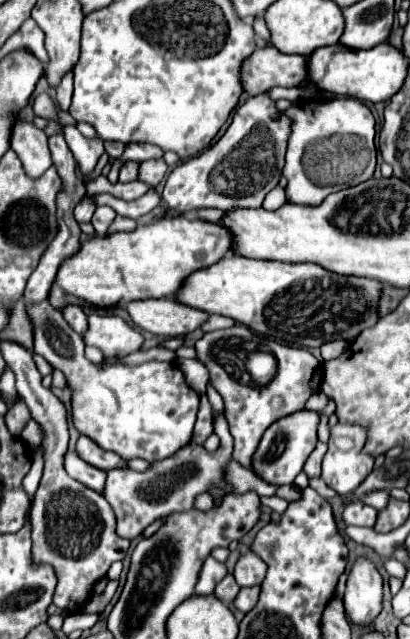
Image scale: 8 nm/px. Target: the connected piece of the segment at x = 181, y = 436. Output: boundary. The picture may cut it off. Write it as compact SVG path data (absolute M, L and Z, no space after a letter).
M48 300L32 304L28 308L28 316L34 324L34 352L46 358L56 370L62 370L66 376L66 384L72 390L72 424L80 434L94 440L100 448L116 452L124 460L144 458L148 462L164 460L192 440L200 396L186 384L184 374L178 366L156 360L142 362L138 366L128 366L118 360L94 364L84 356L84 340L68 326L68 322L62 318L62 312L50 306Z

